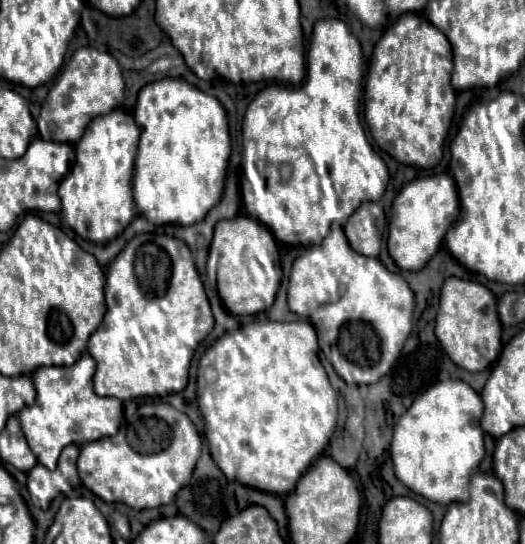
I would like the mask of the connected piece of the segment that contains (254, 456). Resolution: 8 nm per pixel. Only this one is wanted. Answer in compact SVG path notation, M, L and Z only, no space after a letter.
M264 321L264 323L248 323L242 325L236 331L226 333L224 337L220 337L212 347L206 349L206 353L200 359L198 365L198 407L200 413L204 417L206 429L204 435L208 439L208 447L210 447L210 455L216 461L216 465L224 471L228 481L238 481L242 485L272 493L272 495L288 495L294 491L300 475L310 467L310 463L324 451L324 447L328 445L334 427L336 427L336 419L338 419L338 395L332 389L328 375L324 371L324 367L318 356L318 341L316 341L316 331L308 321L294 321L294 323L280 323L280 321Z

